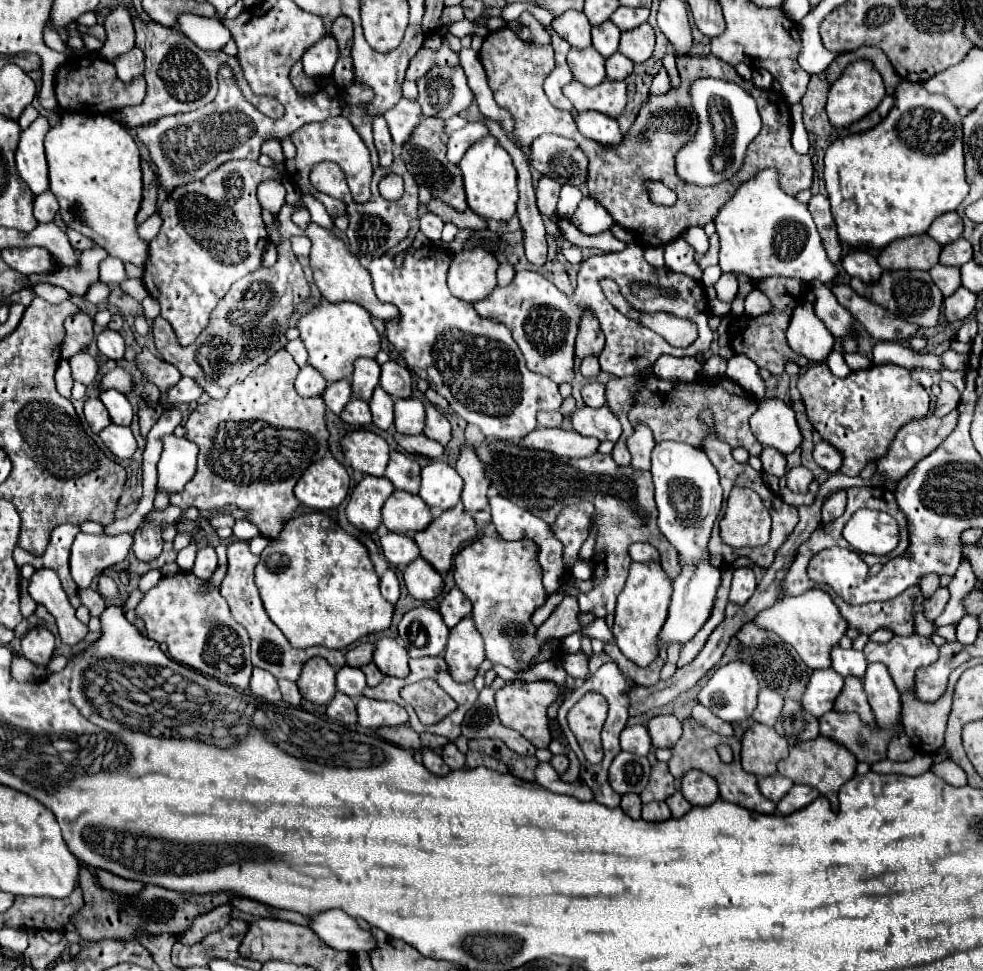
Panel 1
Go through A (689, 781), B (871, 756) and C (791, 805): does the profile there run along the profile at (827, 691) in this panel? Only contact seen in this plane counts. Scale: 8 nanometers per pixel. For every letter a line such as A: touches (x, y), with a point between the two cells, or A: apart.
A: apart
B: touches (825, 712)
C: apart

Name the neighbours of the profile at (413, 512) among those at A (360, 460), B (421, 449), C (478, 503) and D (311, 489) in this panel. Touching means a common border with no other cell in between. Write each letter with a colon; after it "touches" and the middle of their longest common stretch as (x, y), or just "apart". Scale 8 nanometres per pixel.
A: apart
B: apart
C: apart
D: apart

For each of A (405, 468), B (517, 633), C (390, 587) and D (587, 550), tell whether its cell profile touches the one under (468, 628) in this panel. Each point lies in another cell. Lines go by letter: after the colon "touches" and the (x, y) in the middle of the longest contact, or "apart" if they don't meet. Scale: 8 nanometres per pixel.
A: apart
B: touches (476, 628)
C: apart
D: apart

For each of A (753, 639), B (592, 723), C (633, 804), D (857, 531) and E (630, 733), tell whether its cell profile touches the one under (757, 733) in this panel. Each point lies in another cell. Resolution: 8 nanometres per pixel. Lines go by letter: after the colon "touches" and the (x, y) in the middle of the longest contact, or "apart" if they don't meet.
A: apart
B: apart
C: apart
D: apart
E: apart

